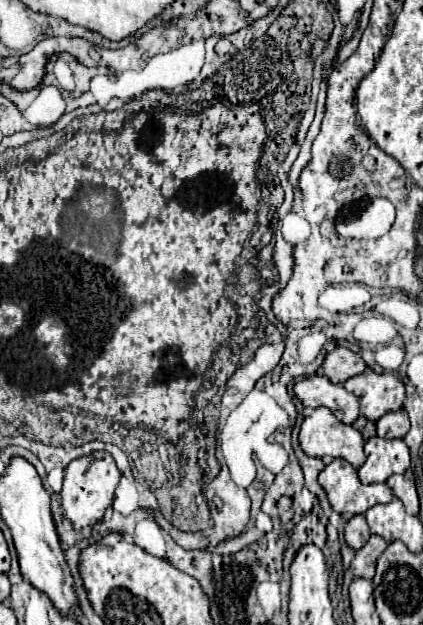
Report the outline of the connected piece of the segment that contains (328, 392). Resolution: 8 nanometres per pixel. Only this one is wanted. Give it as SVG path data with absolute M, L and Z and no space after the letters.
M310 375L294 385L296 397L302 401L304 407L316 409L316 407L328 407L342 423L354 423L358 417L358 397L354 393L348 393L340 383L332 383L324 375Z

